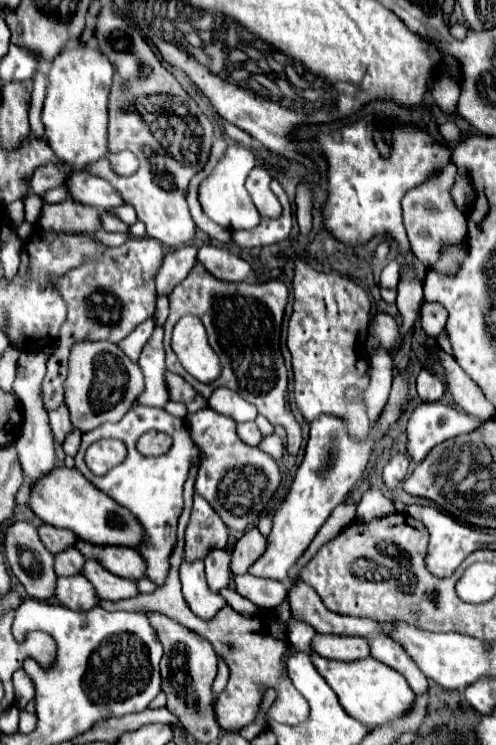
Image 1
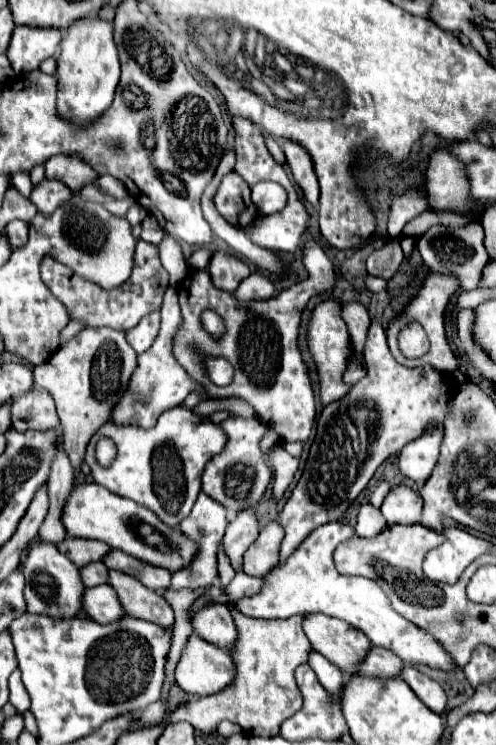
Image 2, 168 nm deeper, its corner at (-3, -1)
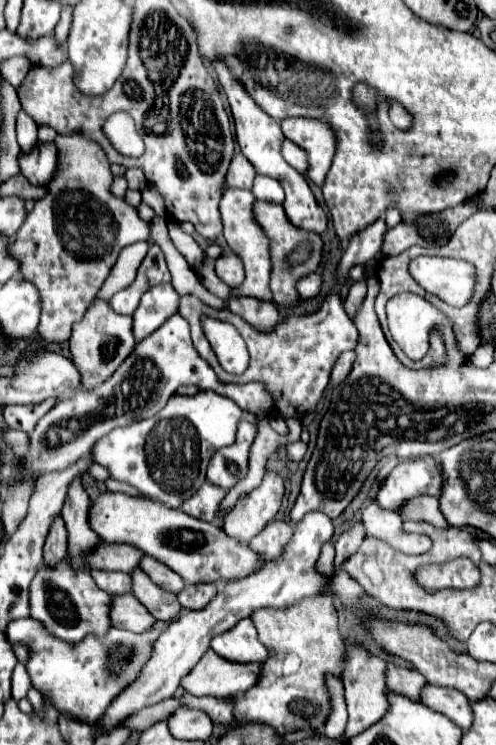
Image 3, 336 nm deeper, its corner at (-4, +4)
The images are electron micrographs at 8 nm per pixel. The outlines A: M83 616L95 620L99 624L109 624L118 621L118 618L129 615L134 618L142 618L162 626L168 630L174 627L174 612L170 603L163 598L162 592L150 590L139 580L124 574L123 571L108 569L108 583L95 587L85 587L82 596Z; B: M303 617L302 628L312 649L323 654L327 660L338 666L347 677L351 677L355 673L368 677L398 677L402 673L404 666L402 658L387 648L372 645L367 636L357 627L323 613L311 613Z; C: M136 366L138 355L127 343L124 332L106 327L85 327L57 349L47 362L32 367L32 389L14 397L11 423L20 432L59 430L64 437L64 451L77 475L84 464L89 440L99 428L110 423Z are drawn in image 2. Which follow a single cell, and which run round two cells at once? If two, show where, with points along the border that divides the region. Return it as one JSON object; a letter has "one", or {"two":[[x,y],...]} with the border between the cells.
{"A":{"two":[[108,583],[117,595],[118,601],[126,614]]},"B":{"two":[[372,645],[367,650],[363,659],[356,665],[356,672]]},"C":{"two":[[32,389],[45,388],[51,394],[59,419],[59,429]]}}

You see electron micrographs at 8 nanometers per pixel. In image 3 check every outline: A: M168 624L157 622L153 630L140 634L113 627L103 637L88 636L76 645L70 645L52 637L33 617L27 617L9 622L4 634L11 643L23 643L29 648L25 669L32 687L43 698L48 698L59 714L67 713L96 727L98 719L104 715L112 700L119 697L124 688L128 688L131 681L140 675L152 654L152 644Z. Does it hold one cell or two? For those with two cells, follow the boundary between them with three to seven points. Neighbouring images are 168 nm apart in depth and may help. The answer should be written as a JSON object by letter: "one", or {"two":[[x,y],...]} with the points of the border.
{"A":"one"}

